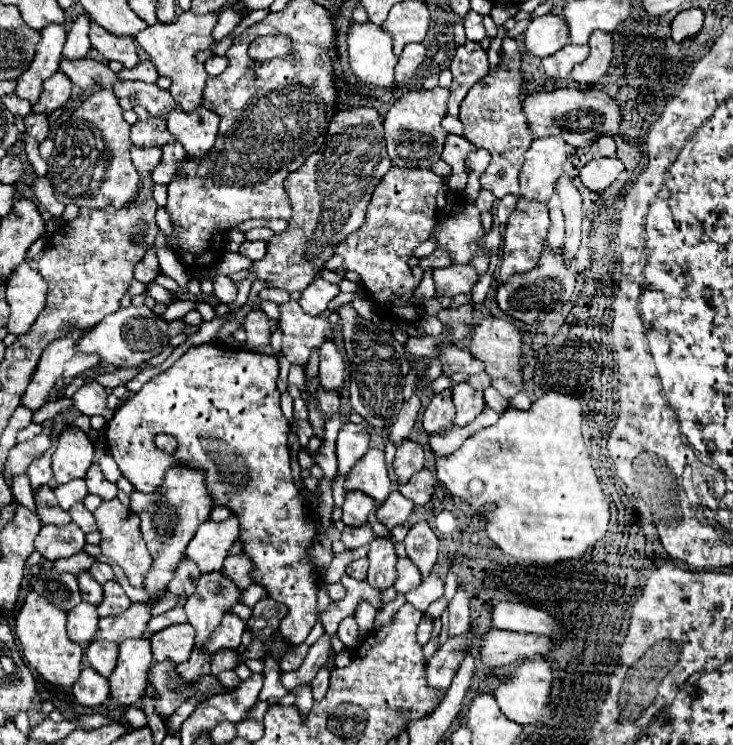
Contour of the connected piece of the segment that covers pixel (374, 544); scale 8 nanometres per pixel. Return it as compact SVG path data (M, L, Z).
M375 537L369 543L369 577L367 583L377 587L377 589L387 589L395 581L395 563L397 563L397 553L395 547L389 539Z

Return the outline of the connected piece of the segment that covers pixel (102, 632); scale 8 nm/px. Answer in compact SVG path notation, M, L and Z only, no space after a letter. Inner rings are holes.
M131 603L131 607L125 613L119 613L117 617L101 617L99 631L93 641L121 643L125 639L141 637L149 619L151 619L149 605Z

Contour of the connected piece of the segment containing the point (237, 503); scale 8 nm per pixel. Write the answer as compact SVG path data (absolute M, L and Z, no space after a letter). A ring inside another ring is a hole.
M221 343L191 347L179 361L173 363L173 367L145 383L139 393L131 395L115 411L107 423L105 437L107 449L117 461L123 477L127 477L141 493L155 493L161 489L165 471L173 465L205 471L205 483L209 495L213 497L213 505L227 507L241 523L241 553L249 553L249 557L253 557L253 583L261 583L269 599L281 601L289 607L289 613L281 621L277 633L289 645L299 645L307 639L315 625L317 587L321 583L321 575L315 573L315 565L309 557L309 549L317 537L317 529L313 525L315 519L295 487L289 467L287 437L291 425L279 407L279 391L275 385L277 375L279 363L275 357L231 349ZM159 433L173 435L179 441L177 453L169 455L157 449L155 435Z

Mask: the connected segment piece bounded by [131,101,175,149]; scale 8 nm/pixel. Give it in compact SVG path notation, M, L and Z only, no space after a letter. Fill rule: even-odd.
M133 101L133 111L139 115L137 123L131 127L133 145L137 145L141 149L149 147L149 145L165 147L175 141L175 137L167 131L165 119L157 119L157 117L149 115L147 109L143 105L135 105L135 101Z

